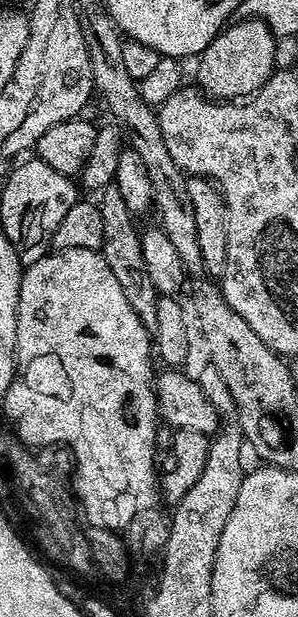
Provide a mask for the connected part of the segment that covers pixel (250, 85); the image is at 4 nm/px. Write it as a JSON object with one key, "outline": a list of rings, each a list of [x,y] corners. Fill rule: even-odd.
{"outline":[[[238,19],[227,24],[200,55],[197,88],[205,96],[220,102],[253,97],[276,72],[274,56],[278,53],[277,44],[275,33],[262,20]]]}

